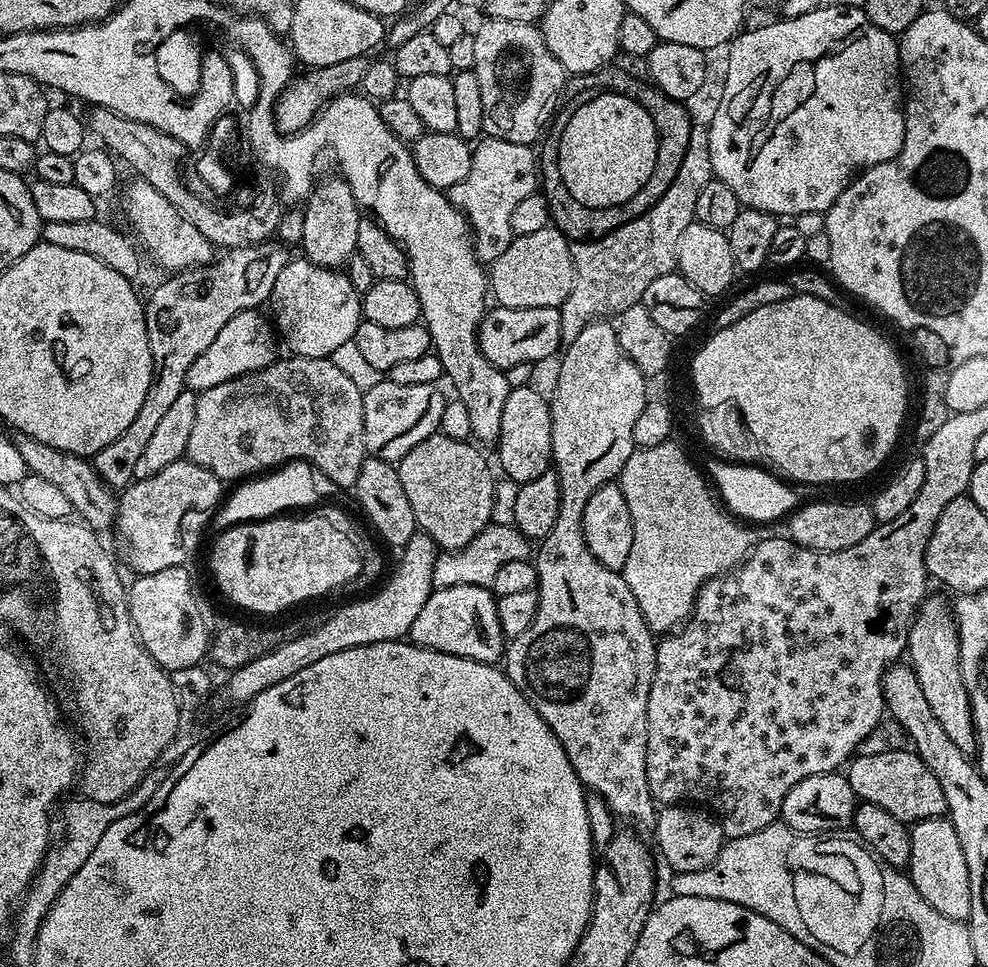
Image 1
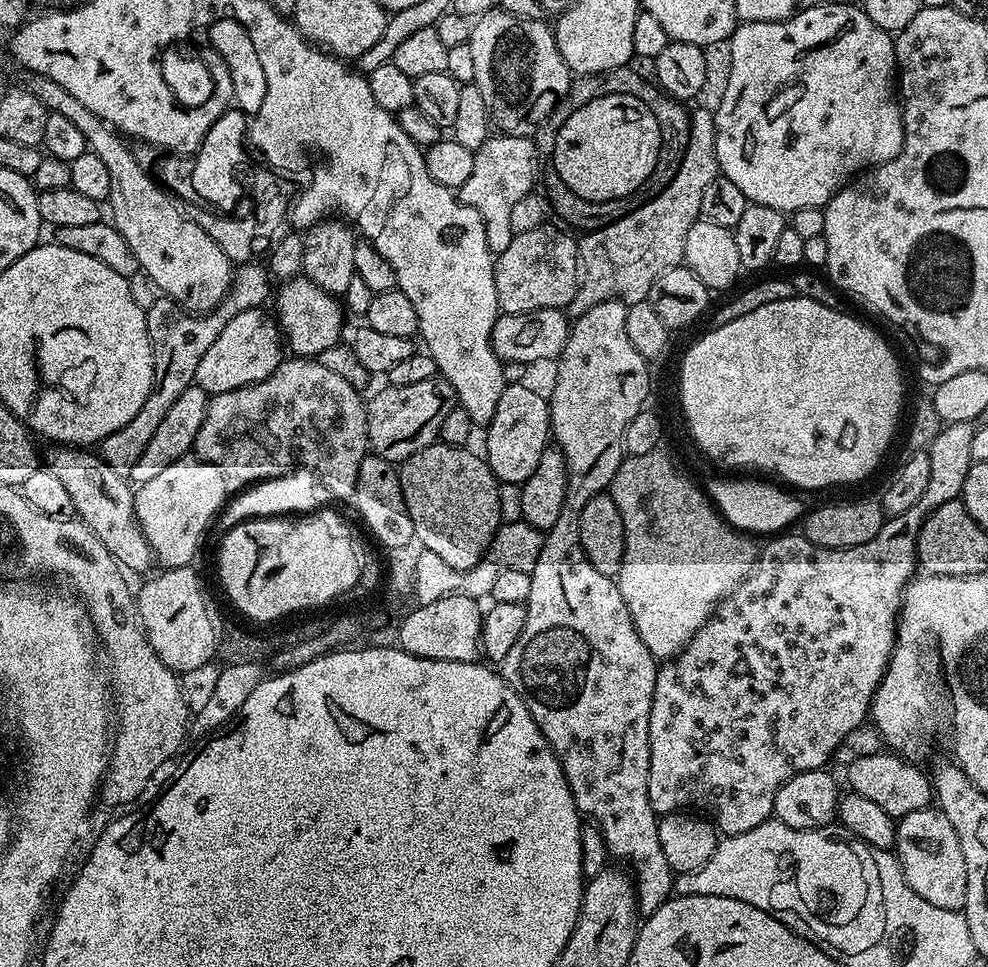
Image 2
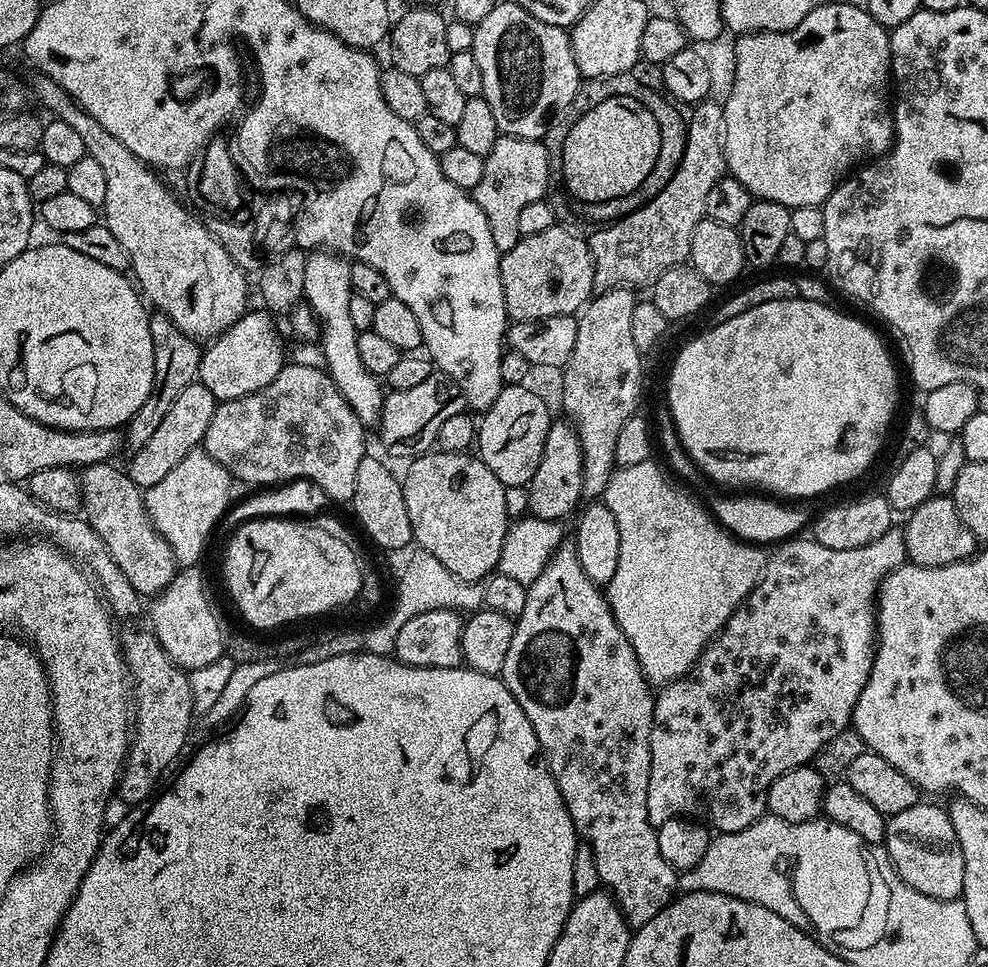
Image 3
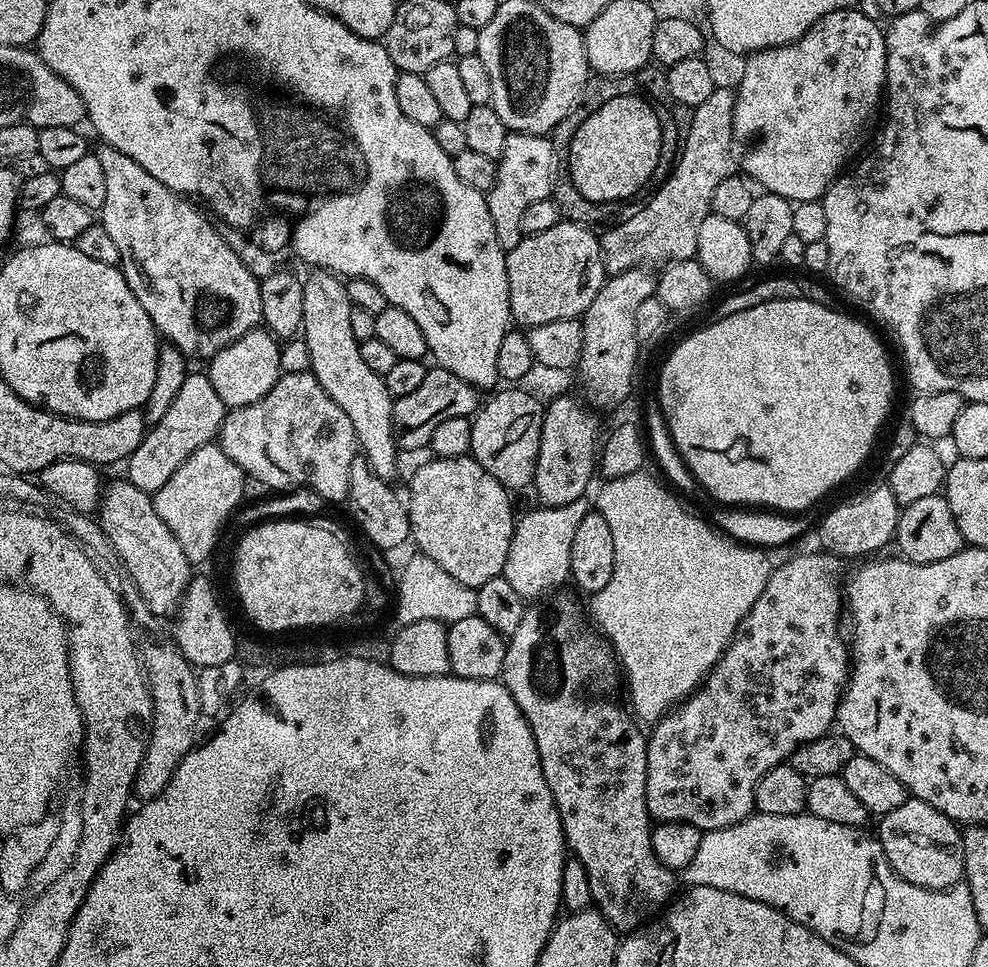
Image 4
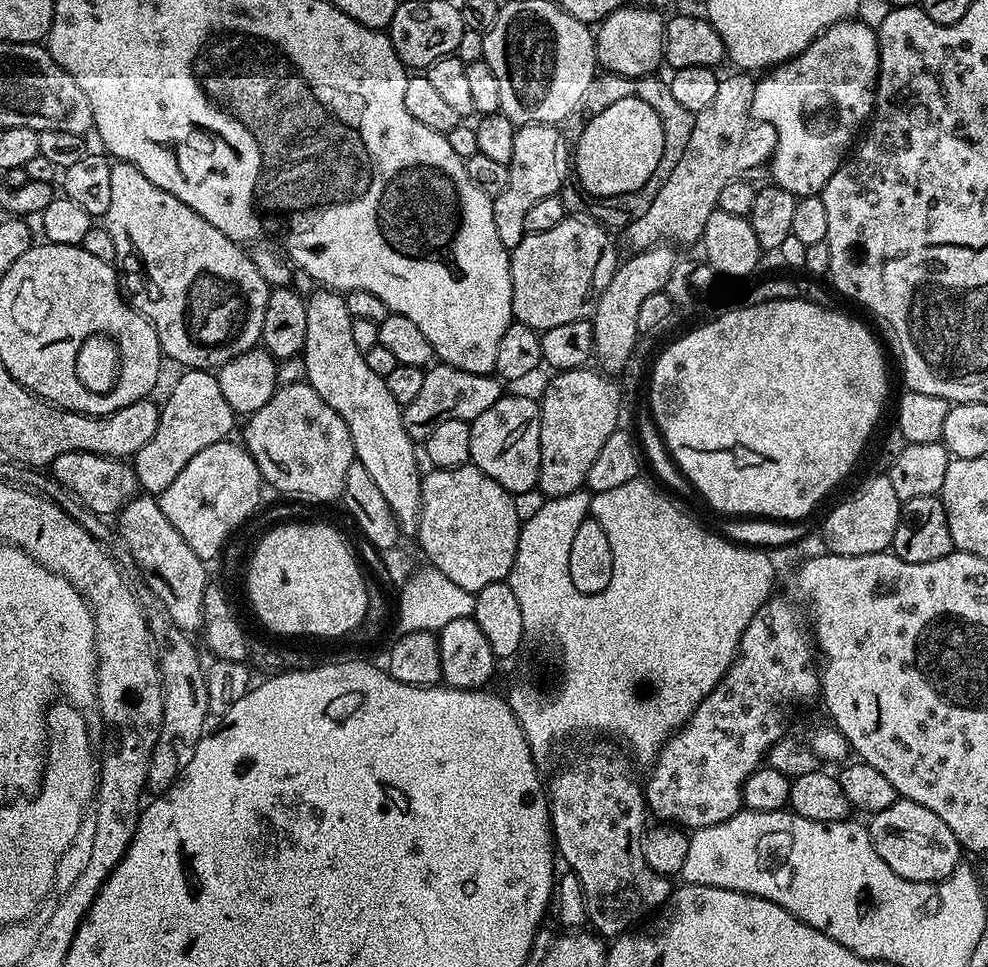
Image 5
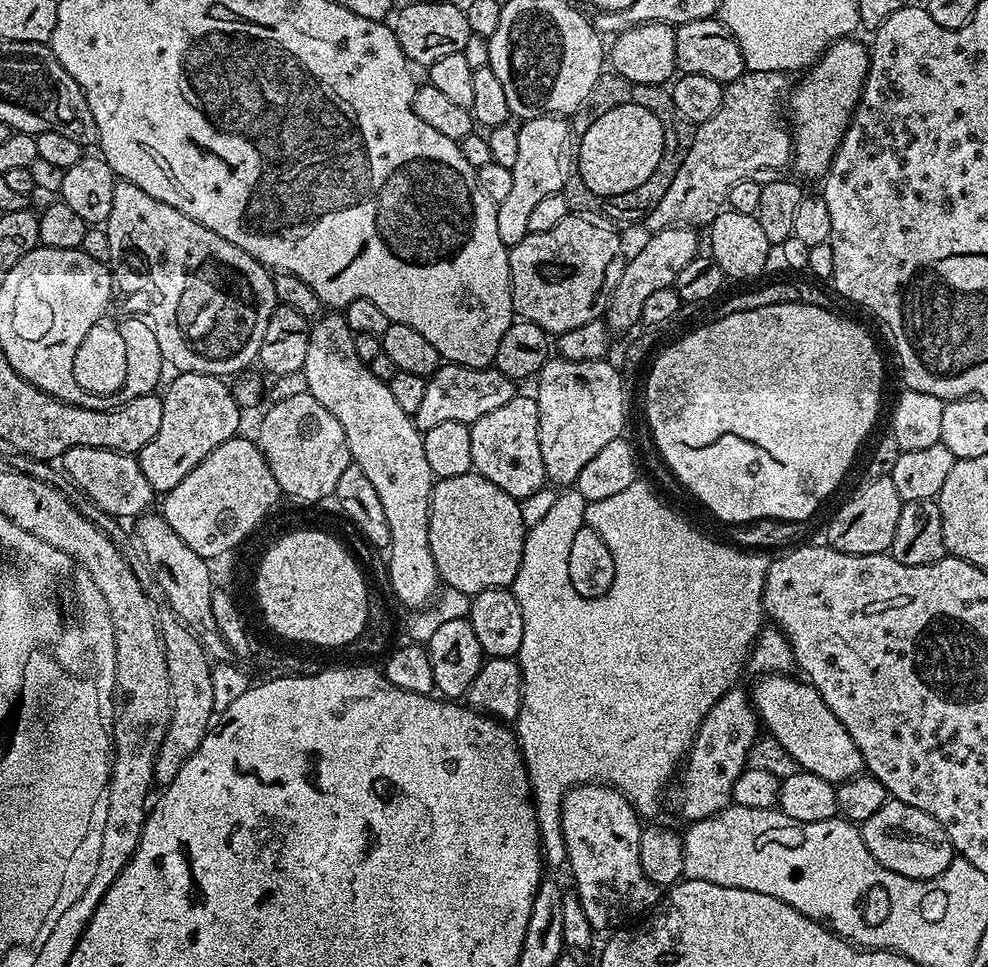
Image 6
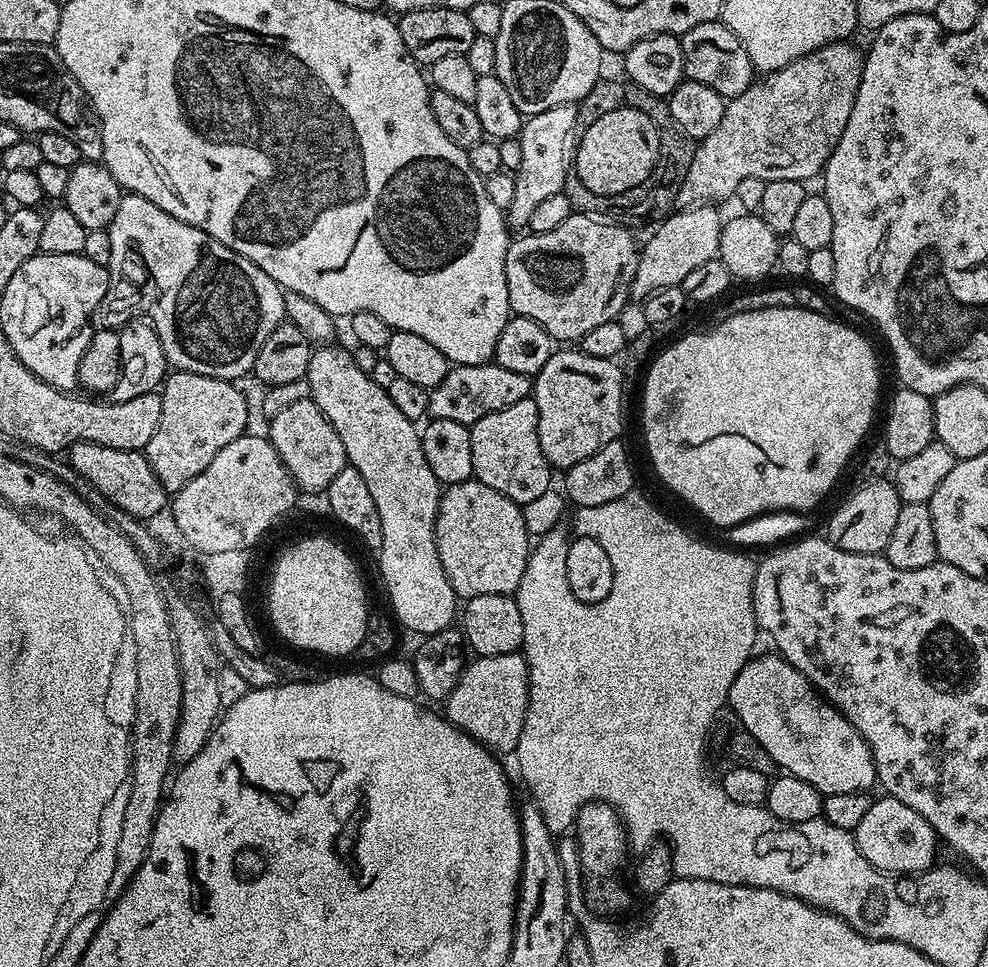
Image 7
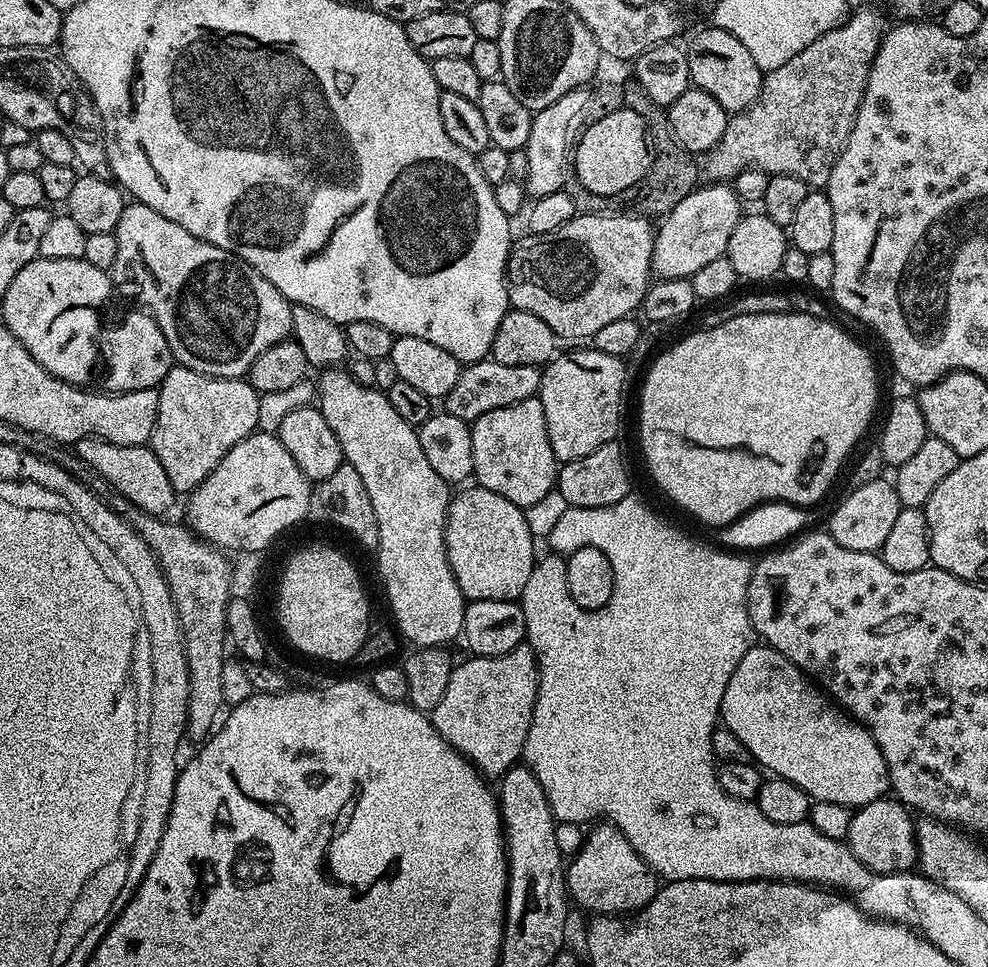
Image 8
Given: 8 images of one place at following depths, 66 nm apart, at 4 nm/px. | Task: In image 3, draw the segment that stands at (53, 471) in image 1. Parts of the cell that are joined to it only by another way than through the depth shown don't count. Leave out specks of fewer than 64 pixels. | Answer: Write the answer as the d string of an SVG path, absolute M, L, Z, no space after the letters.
M112 462L91 464L79 473L84 499L82 516L91 528L96 529L98 538L102 538L110 558L132 583L134 590L144 596L155 596L177 574L175 552L153 526L144 505L142 489L129 478L123 467L115 468L114 465Z

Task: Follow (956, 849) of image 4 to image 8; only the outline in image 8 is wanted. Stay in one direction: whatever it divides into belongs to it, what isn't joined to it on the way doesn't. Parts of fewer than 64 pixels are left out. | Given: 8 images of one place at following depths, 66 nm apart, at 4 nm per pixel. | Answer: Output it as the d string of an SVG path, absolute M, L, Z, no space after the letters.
M881 798L855 809L850 822L848 849L866 866L875 872L906 872L918 864L916 854L916 825L913 813L895 798Z

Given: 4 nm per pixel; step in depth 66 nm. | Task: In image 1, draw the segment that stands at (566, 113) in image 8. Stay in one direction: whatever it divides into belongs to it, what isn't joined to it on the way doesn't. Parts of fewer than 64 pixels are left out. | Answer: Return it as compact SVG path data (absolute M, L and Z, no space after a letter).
M481 139L472 148L470 174L466 174L462 182L454 182L454 186L446 189L448 201L468 220L476 246L476 257L481 262L497 260L502 250L510 246L514 238L510 226L514 206L518 206L522 198L538 188L538 156L529 145L487 139Z

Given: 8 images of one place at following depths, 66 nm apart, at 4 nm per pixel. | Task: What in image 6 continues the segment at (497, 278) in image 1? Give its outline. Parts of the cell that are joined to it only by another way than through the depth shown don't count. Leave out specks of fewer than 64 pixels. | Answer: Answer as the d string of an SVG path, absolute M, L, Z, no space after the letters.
M569 214L566 218L562 218L562 222L558 222L558 226L554 226L554 230L546 230L546 234L529 232L526 238L522 238L522 242L518 242L510 249L508 269L510 270L510 282L512 283L512 310L519 319L529 320L538 326L542 326L542 330L546 333L559 334L566 330L574 330L577 326L586 326L586 322L599 320L607 313L614 286L618 286L618 278L622 278L622 270L626 263L626 252L624 256L623 250L620 249L619 238L610 229L603 228L603 226L608 227L583 214Z

